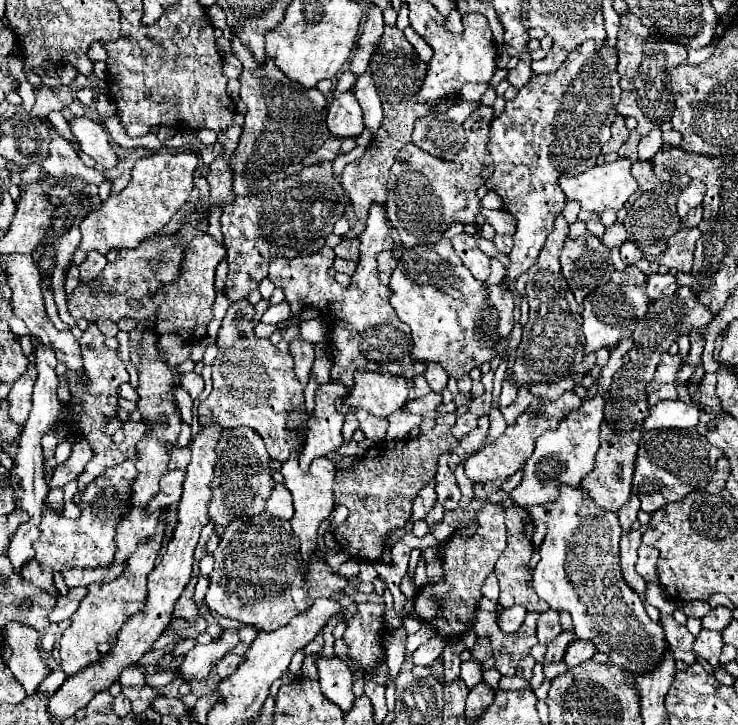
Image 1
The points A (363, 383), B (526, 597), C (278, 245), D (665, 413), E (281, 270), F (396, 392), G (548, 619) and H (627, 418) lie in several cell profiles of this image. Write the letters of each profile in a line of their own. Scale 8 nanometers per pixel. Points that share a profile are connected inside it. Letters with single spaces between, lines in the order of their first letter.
A F
B
C
D
E
G
H

